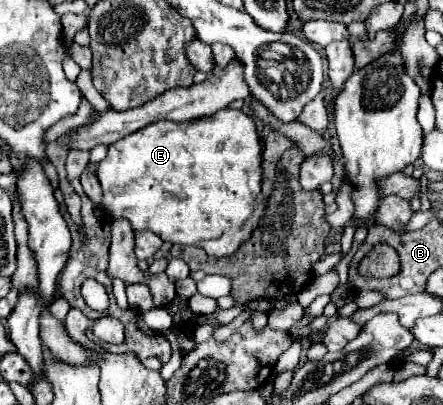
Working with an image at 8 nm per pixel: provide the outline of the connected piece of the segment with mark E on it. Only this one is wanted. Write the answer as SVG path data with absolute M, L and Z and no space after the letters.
M232 108L218 110L196 122L154 122L122 138L108 148L108 156L98 166L98 180L104 192L102 204L106 216L126 218L132 230L152 230L164 242L202 248L212 258L232 256L248 242L260 218L266 214L268 202L262 194L262 144L256 124L250 116Z

